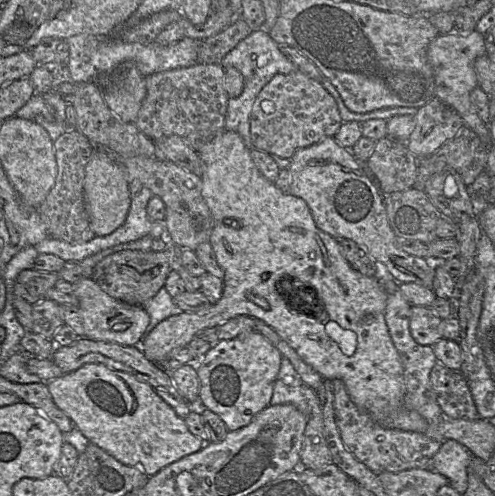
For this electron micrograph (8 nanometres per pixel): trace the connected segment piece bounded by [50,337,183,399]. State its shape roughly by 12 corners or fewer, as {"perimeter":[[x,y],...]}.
{"perimeter":[[81,337],[50,358],[64,374],[88,363],[132,374],[183,399],[139,346]]}

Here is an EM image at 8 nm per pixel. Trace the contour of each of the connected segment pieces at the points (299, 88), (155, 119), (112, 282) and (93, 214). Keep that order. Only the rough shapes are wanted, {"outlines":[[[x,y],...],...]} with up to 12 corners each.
{"outlines":[[[295,69],[250,113],[253,148],[291,159],[334,137],[337,102]],[[220,63],[146,76],[134,124],[198,152],[225,130]],[[123,250],[91,279],[109,296],[142,305],[165,285],[170,253]],[[96,147],[85,167],[84,201],[96,236],[127,217],[129,182]]]}

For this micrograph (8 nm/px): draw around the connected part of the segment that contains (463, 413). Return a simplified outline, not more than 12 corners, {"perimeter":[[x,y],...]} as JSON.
{"perimeter":[[436,362],[430,382],[444,417],[479,419],[467,378]]}

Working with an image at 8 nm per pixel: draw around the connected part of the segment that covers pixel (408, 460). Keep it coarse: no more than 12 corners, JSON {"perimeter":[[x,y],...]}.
{"perimeter":[[331,381],[346,449],[373,473],[428,468],[443,441],[388,428]]}

